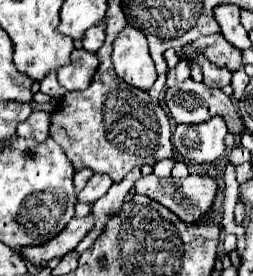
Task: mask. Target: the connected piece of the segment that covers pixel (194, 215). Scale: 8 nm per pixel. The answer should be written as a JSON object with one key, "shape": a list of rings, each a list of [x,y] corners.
{"shape":[[[192,173],[188,175],[186,179],[176,179],[176,177],[168,177],[168,179],[160,179],[156,175],[146,175],[142,179],[136,181],[134,185],[136,193],[142,193],[142,195],[148,195],[150,199],[162,203],[164,207],[168,207],[172,213],[176,213],[186,225],[194,225],[198,223],[202,217],[206,217],[206,213],[214,207],[214,199],[216,199],[216,193],[218,193],[218,181],[216,177],[210,177],[210,175],[198,175],[198,173]]]}

